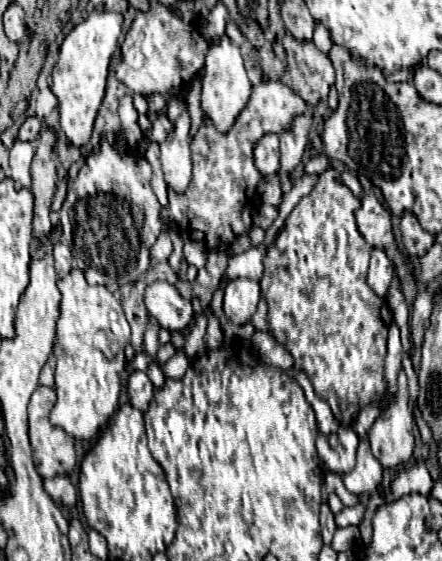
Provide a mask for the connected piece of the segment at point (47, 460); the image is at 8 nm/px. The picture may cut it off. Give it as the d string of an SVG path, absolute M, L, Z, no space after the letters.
M39 386L29 402L29 438L31 438L31 448L33 448L33 462L37 472L43 478L53 478L59 474L71 474L77 466L77 454L75 454L75 446L73 446L73 438L61 430L55 428L49 422L49 412L53 408L53 404L57 402L57 394L53 388L47 386Z

